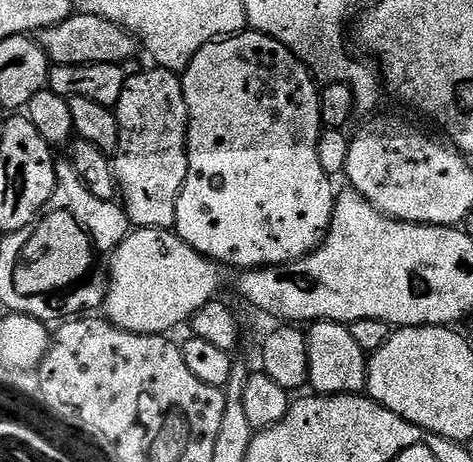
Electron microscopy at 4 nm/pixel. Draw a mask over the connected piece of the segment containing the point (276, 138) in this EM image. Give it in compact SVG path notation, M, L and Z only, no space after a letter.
M248 29L244 33L205 44L205 48L201 48L201 52L197 52L186 70L182 71L181 77L187 105L187 179L177 200L174 233L179 235L182 242L189 244L189 248L204 254L220 267L236 266L239 272L258 270L261 266L284 266L286 262L296 262L306 254L313 253L327 235L335 211L337 189L325 168L321 168L321 159L317 157L317 140L324 125L319 107L320 87L311 71L296 58L294 52L285 48L285 44L273 40L268 34Z

